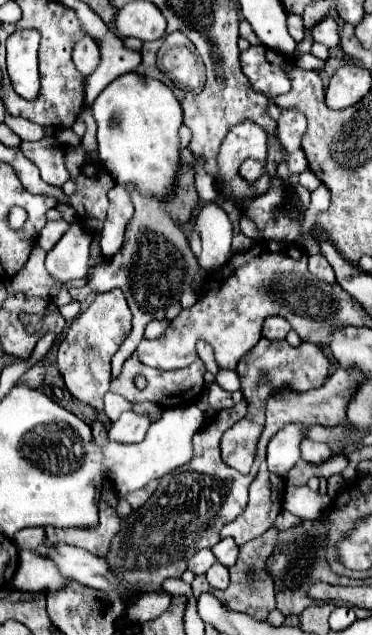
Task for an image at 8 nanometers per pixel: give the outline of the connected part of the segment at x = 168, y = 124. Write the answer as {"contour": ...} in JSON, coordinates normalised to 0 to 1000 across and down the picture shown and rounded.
{"contour":[[[366,112],[306,124],[242,165],[263,194],[263,241],[312,288],[360,288],[376,304],[435,313],[468,291],[478,266],[478,203],[489,200],[489,169],[468,146],[425,124],[398,124]]]}

